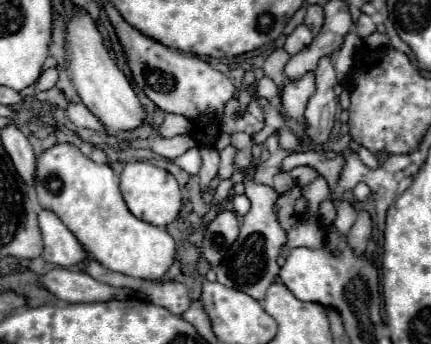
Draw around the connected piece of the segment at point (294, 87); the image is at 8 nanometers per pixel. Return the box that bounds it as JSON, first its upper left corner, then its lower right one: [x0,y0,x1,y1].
[280,73,314,121]

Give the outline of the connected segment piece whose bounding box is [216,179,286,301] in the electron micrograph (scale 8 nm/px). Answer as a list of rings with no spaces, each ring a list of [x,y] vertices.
[[[246,179],[244,185],[246,185],[246,197],[250,199],[252,209],[248,211],[248,215],[242,221],[240,235],[238,235],[236,243],[228,249],[228,255],[216,267],[216,275],[218,275],[218,281],[222,285],[244,291],[250,297],[254,297],[256,301],[262,301],[268,287],[278,277],[278,271],[280,271],[278,255],[286,243],[286,231],[280,227],[276,215],[274,215],[274,203],[278,201],[280,195],[272,187],[258,185],[250,179]]]

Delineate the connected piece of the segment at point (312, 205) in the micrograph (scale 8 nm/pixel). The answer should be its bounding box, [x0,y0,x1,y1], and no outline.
[302,177,330,219]

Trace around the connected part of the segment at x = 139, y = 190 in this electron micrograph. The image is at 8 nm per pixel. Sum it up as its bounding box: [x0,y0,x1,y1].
[120,161,180,227]

